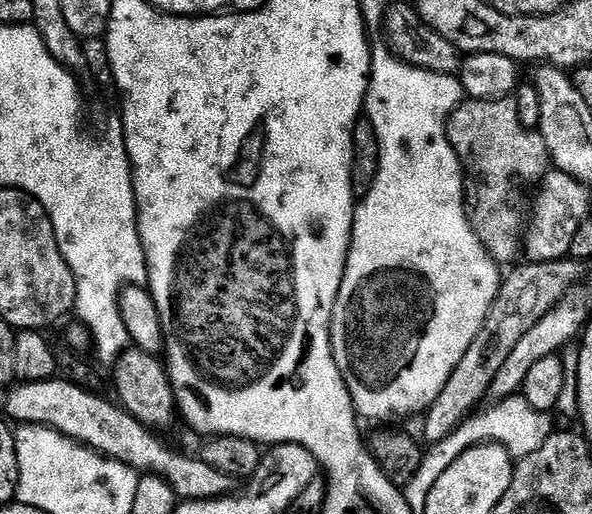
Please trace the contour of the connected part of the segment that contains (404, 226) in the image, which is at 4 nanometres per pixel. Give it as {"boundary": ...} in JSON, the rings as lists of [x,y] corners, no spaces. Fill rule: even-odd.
{"boundary":[[[375,48],[371,58],[370,83],[366,92],[364,111],[368,115],[374,133],[378,136],[378,174],[366,193],[366,198],[357,202],[354,210],[354,232],[350,234],[350,252],[346,254],[346,274],[342,276],[342,286],[338,298],[333,305],[333,315],[330,319],[330,341],[333,344],[333,357],[337,367],[343,372],[350,397],[354,401],[355,412],[363,419],[380,419],[391,412],[396,415],[425,412],[439,397],[449,377],[460,363],[462,356],[470,349],[482,325],[497,299],[500,284],[499,262],[491,257],[482,241],[474,233],[470,218],[466,215],[466,199],[464,196],[464,163],[449,148],[447,125],[449,116],[464,99],[461,80],[453,74],[429,72],[405,64],[385,48]],[[420,147],[430,147],[430,157],[434,161],[442,161],[438,169],[425,169],[420,165]]]}

